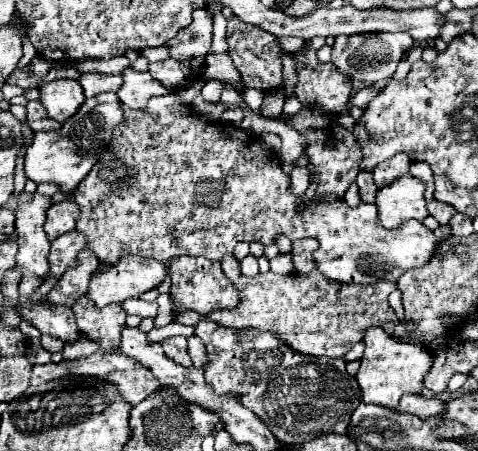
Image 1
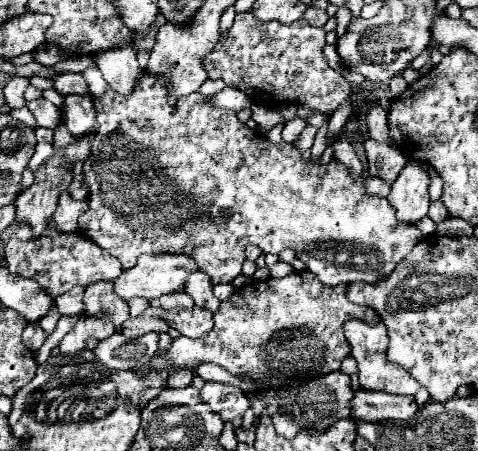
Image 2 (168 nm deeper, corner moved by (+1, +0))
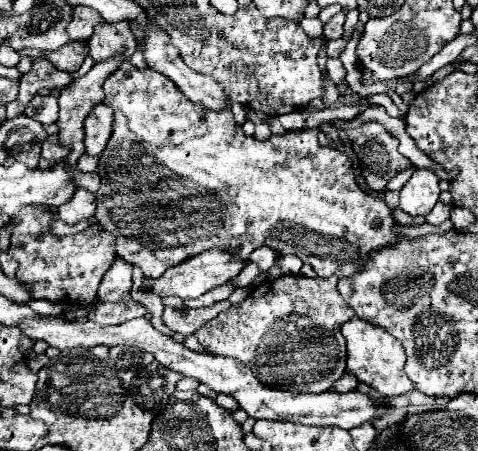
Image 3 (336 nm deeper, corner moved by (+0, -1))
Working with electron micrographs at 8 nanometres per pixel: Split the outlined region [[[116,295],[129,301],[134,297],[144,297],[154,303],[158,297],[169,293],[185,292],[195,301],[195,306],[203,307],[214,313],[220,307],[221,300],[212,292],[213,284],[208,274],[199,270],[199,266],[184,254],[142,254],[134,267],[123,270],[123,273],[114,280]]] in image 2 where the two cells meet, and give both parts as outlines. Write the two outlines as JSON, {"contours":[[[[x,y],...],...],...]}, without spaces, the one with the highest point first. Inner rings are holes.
{"contours":[[[[142,254],[134,267],[123,270],[123,273],[114,280],[114,291],[116,295],[126,301],[134,297],[144,297],[154,303],[160,296],[184,292],[188,276],[196,271],[199,271],[199,266],[191,257],[184,254]]],[[[202,270],[192,272],[185,282],[184,292],[188,293],[195,301],[195,306],[203,307],[214,313],[220,307],[221,300],[212,292],[213,284],[208,274]]]]}

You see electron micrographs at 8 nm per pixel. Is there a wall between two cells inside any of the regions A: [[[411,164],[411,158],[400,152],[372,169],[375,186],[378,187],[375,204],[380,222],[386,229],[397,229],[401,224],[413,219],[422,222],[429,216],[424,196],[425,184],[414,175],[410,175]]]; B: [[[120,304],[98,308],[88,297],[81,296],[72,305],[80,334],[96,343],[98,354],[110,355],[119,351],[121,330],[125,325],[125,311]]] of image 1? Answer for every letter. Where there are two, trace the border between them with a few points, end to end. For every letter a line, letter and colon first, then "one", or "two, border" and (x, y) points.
A: two, border (409, 174), (403, 174), (399, 178), (395, 178), (388, 184), (378, 188)
B: one

